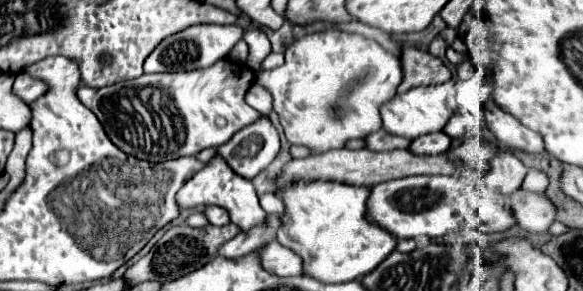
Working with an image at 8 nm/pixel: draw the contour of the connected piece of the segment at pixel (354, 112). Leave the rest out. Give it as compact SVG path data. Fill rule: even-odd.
M338 29L306 35L286 49L284 65L276 69L260 69L256 83L266 87L274 97L274 111L280 117L284 135L292 145L304 145L310 153L320 155L330 149L342 149L350 139L364 139L370 133L382 129L380 107L396 95L402 81L400 59L380 47L374 39L366 39L356 33L344 33Z

